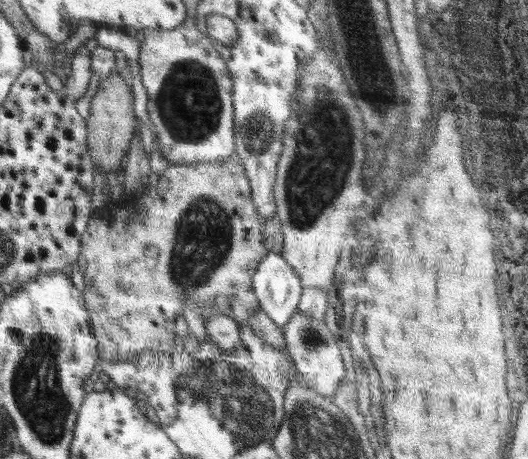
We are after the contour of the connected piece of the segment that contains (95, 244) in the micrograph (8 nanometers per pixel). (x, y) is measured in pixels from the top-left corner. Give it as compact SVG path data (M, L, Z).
M230 156L221 161L210 162L193 162L192 164L169 164L162 175L159 175L159 181L152 186L152 190L144 191L140 202L136 200L136 220L132 224L122 224L122 220L116 220L110 224L108 230L108 220L102 216L96 220L96 215L92 214L86 232L81 236L80 252L87 259L86 271L83 276L85 280L85 288L83 297L85 305L89 312L89 322L92 332L98 341L98 358L106 362L135 362L144 350L171 350L172 342L175 336L175 322L178 315L183 316L184 306L188 306L199 314L200 309L213 306L216 314L226 315L233 318L238 324L246 323L249 316L259 308L259 300L254 294L252 288L252 277L256 272L256 267L260 264L262 258L269 253L263 243L262 237L262 217L258 214L256 206L251 195L251 184L245 173L245 168L240 164L237 156Z

